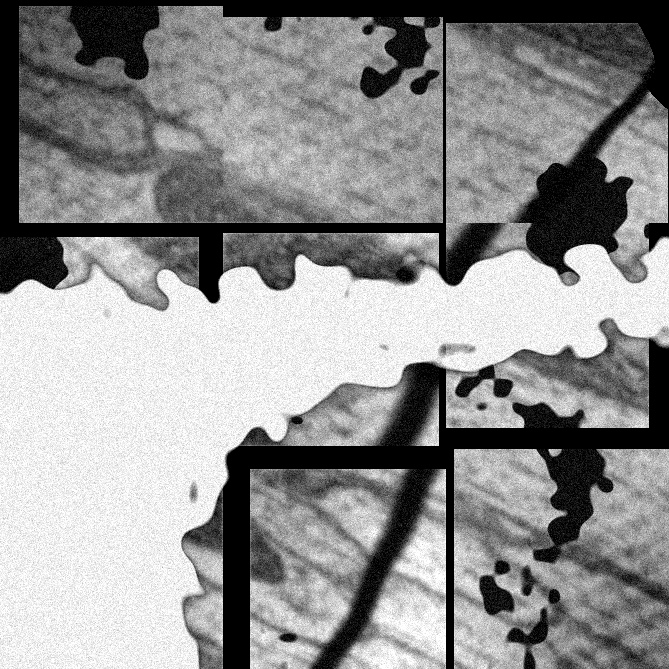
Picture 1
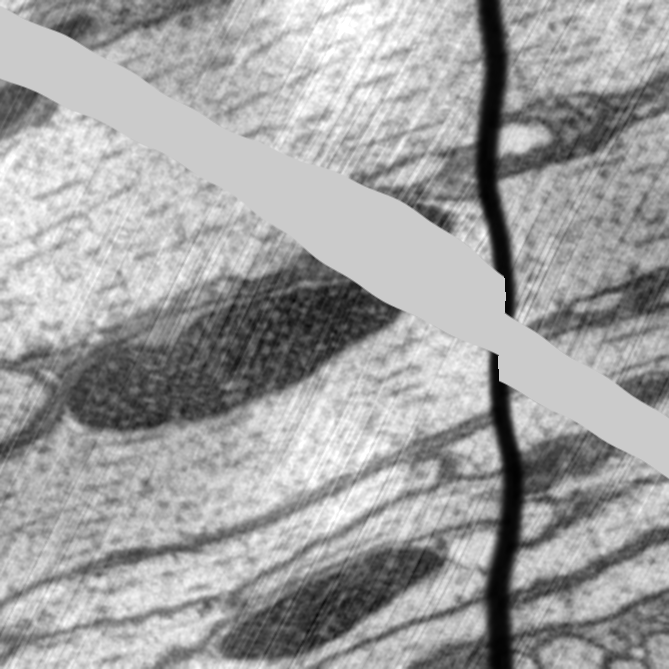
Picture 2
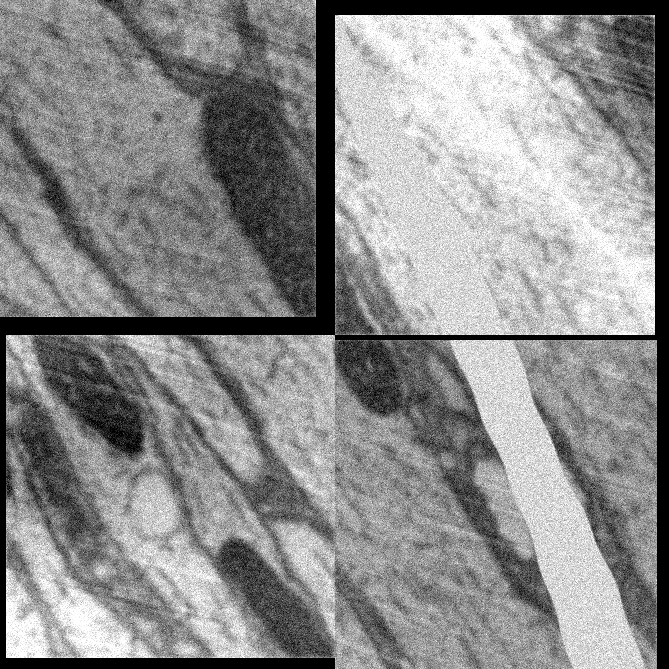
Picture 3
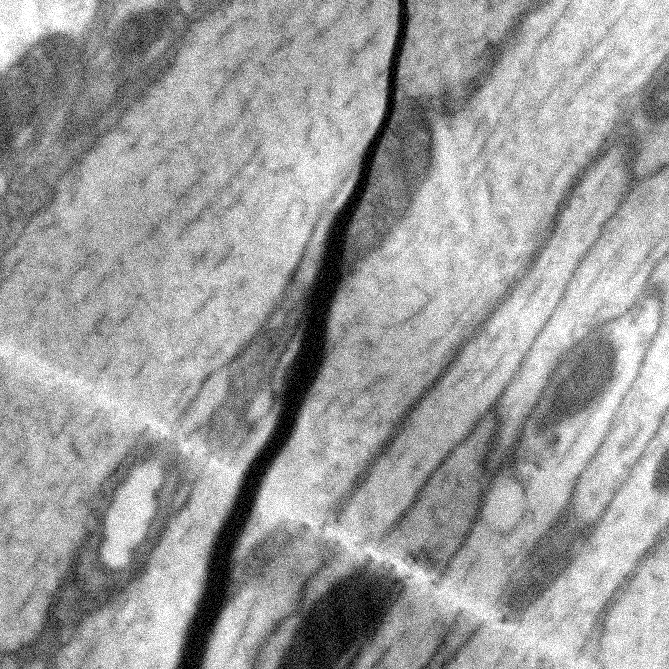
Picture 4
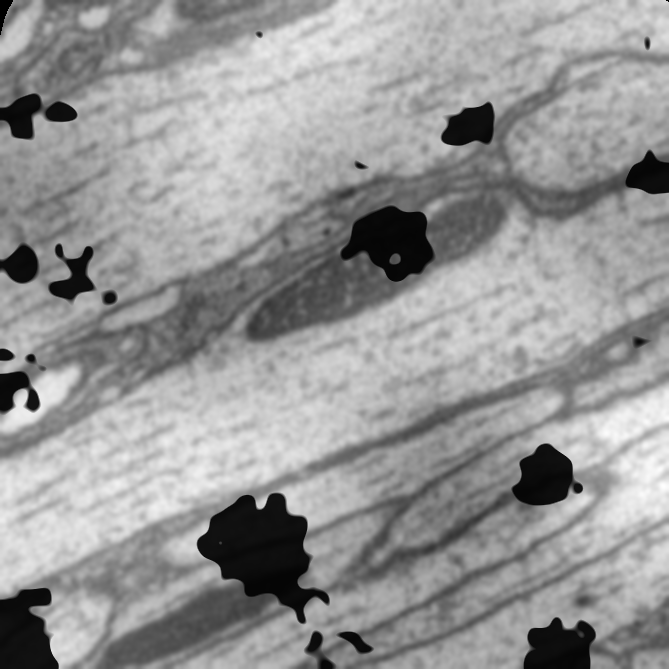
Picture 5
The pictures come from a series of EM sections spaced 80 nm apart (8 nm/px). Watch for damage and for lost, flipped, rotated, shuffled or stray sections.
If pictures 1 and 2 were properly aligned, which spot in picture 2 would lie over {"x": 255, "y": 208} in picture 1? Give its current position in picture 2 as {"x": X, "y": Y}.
{"x": 151, "y": 333}

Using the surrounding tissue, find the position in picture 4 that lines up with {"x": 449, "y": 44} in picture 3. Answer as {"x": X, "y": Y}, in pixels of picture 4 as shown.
{"x": 246, "y": 55}

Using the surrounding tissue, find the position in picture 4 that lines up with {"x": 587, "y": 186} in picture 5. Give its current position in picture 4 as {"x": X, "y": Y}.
{"x": 476, "y": 80}

